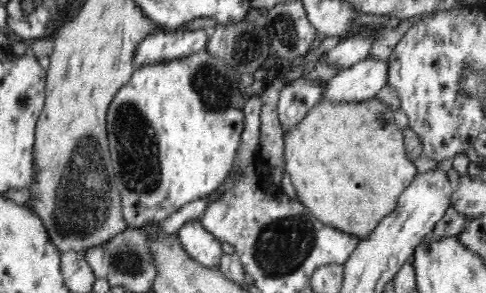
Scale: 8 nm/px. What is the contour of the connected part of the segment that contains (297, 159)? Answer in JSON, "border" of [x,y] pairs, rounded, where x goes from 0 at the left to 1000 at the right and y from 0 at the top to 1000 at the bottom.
{"border":[[[774,331],[751,338],[751,345],[730,345],[730,352],[718,352],[716,345],[681,345],[679,338],[663,334],[656,338],[640,372],[632,372],[628,399],[623,399],[607,433],[582,447],[582,546],[586,546],[582,584],[591,587],[595,608],[599,608],[599,625],[603,625],[603,638],[607,638],[609,683],[632,706],[636,724],[669,768],[710,788],[714,799],[733,802],[741,819],[751,816],[751,809],[776,775],[776,765],[786,754],[792,734],[807,727],[809,713],[817,706],[823,659],[850,618],[850,608],[858,601],[854,560],[833,536],[829,444],[817,433],[809,389],[811,375],[794,352],[780,345]]]}

